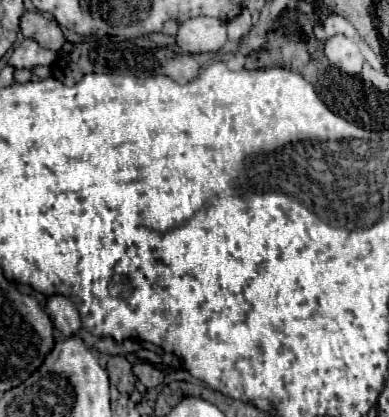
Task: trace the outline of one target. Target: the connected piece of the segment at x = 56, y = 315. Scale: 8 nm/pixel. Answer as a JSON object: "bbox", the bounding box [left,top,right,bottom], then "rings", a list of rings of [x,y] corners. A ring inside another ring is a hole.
{"bbox":[46,295,80,337],"rings":[[[48,295],[46,297],[46,315],[52,319],[54,327],[66,337],[80,331],[78,309],[64,295]]]}

